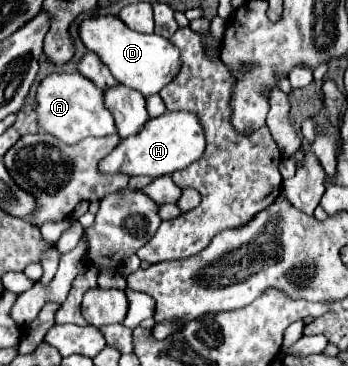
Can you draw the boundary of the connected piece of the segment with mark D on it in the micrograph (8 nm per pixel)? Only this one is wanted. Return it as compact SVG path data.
M93 17L83 21L81 39L85 47L101 57L101 61L109 67L113 77L131 89L137 89L145 97L159 93L165 85L169 85L181 69L181 53L179 49L161 35L145 35L129 29L117 17Z

